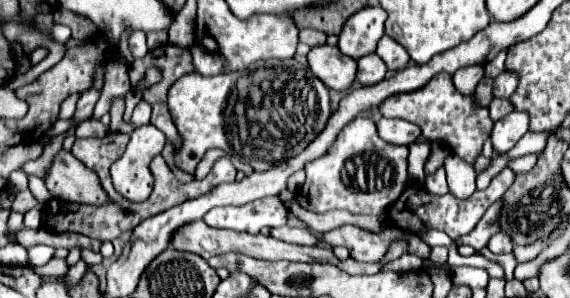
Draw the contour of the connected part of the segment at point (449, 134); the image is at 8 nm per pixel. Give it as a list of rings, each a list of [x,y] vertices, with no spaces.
[[[436,75],[436,79],[432,79],[420,91],[392,95],[384,103],[380,103],[378,111],[382,113],[382,117],[396,117],[416,123],[428,141],[444,141],[454,155],[468,159],[468,163],[474,163],[492,131],[488,109],[478,109],[472,97],[460,95],[452,83],[452,75]]]

